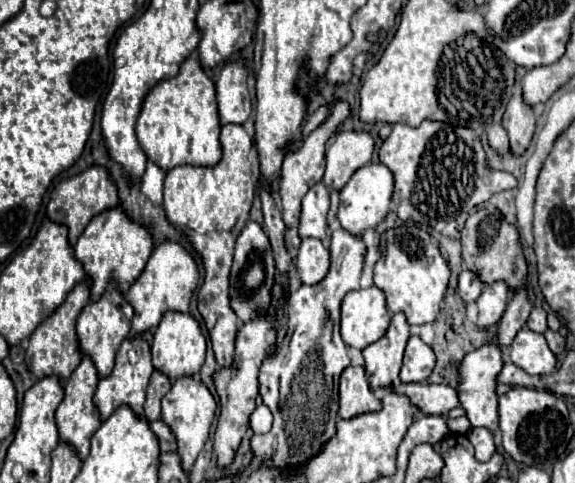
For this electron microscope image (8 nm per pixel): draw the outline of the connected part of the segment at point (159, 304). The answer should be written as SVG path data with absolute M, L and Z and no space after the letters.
M175 240L161 242L153 250L145 270L131 284L131 288L127 290L127 296L125 296L131 302L133 310L135 310L135 316L131 320L131 326L133 326L131 328L131 336L141 334L141 332L151 330L153 326L157 326L165 310L187 312L191 296L193 296L197 284L199 284L199 268L197 268L197 262L191 256L191 252L187 248L183 248Z

